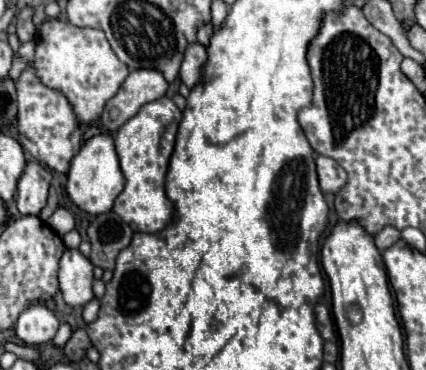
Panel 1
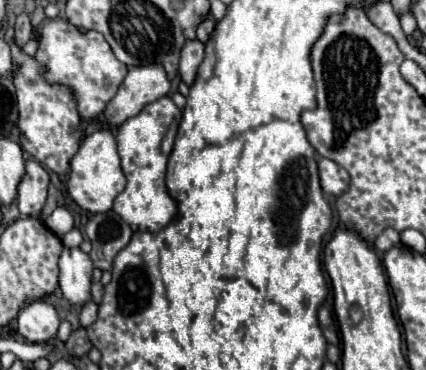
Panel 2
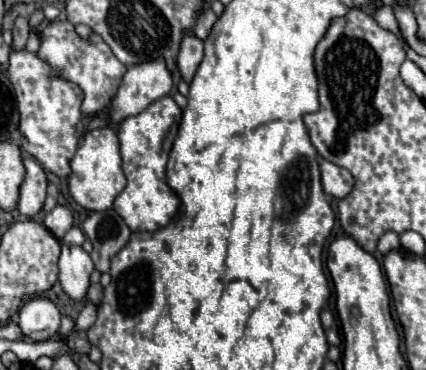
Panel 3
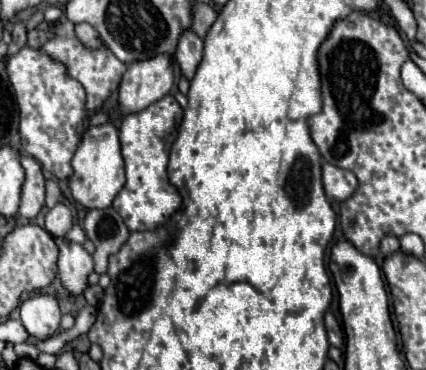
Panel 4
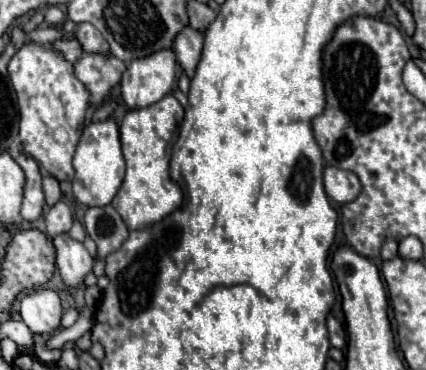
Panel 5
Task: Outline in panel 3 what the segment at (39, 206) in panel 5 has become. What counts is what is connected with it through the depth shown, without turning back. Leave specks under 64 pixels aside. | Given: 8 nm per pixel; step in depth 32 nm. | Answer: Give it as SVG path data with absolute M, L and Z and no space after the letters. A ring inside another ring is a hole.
M26 158L24 160L26 166L26 178L20 186L20 200L18 200L18 210L22 216L36 216L46 200L46 186L48 186L48 178L44 168L34 160L34 158Z

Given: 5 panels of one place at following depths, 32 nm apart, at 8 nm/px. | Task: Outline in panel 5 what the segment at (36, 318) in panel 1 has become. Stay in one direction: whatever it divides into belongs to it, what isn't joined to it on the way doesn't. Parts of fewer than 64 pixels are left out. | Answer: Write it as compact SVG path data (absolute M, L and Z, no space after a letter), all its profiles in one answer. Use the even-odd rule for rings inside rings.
M44 288L28 294L20 302L20 316L32 334L36 336L52 334L60 326L62 318L62 306L58 294Z

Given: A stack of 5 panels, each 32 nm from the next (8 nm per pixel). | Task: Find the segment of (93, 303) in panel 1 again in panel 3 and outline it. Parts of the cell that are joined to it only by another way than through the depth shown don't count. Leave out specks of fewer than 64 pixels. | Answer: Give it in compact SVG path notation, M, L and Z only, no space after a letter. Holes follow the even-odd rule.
M86 302L84 308L82 308L82 312L80 312L80 316L78 316L74 332L76 330L88 330L94 322L96 322L96 306L92 302Z

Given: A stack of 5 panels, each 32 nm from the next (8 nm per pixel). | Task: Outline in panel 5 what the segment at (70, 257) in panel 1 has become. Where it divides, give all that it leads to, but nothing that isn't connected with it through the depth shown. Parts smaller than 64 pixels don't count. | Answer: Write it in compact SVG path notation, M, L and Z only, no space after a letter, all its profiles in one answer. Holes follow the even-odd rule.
M68 234L56 236L54 246L56 246L56 266L60 270L64 284L68 288L82 288L86 274L92 272L94 266L92 256L82 246L82 242L72 240Z

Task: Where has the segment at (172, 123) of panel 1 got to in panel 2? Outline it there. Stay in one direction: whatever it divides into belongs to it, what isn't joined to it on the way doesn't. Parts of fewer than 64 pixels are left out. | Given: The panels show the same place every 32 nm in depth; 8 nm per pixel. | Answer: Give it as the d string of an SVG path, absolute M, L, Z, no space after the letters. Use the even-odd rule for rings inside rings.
M160 98L142 108L140 114L128 118L116 134L118 154L122 160L122 172L126 176L126 188L114 200L114 212L134 230L134 232L160 232L174 216L176 202L166 190L166 164L174 146L176 130L182 112L168 98Z

